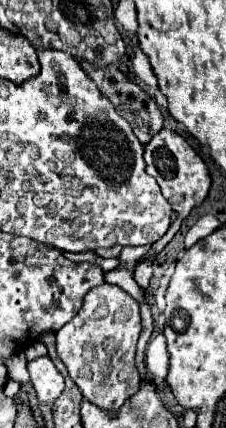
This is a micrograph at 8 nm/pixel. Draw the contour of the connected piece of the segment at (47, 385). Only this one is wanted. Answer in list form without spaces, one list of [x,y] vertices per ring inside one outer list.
[[[49,355],[37,357],[37,359],[29,361],[27,369],[29,369],[31,383],[35,387],[39,401],[41,403],[55,403],[65,389],[65,379],[57,371],[53,359]]]

